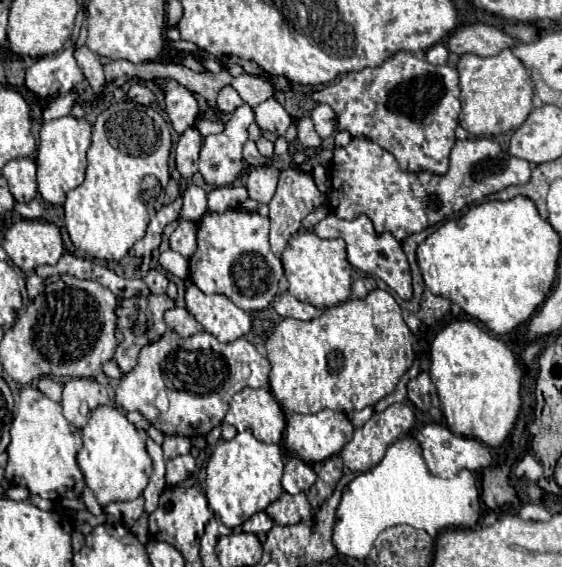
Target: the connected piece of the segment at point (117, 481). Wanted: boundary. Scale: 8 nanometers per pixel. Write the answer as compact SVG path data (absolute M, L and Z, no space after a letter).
M110 405L92 409L86 427L82 427L82 449L76 455L86 485L104 507L112 501L130 501L142 495L152 471L152 459L146 453L146 431L136 429L122 411Z

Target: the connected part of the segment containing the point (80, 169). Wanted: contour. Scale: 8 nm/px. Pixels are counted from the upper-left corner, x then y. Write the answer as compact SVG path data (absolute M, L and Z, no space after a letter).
M62 117L43 122L36 163L38 163L38 191L46 203L62 205L66 193L84 181L90 131L92 131L90 123L86 119L76 119L76 117Z

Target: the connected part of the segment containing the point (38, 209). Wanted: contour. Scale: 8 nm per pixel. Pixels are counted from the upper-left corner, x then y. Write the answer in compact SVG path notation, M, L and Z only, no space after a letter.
M32 199L32 201L24 201L24 203L16 203L14 211L18 211L24 219L38 219L44 213L44 205L40 201Z

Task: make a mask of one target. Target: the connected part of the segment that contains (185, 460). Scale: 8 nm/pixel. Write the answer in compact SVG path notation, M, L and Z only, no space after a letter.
M192 455L174 457L166 463L166 487L174 487L176 483L184 481L196 469L196 461Z

